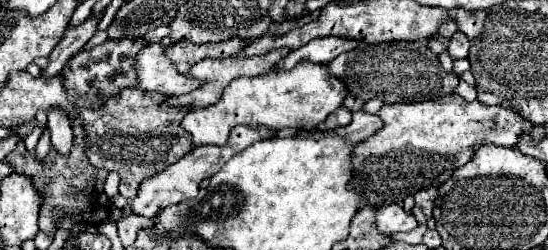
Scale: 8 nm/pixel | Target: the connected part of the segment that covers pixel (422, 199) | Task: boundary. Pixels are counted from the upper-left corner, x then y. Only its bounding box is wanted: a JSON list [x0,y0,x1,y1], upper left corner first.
[415,188,437,218]

